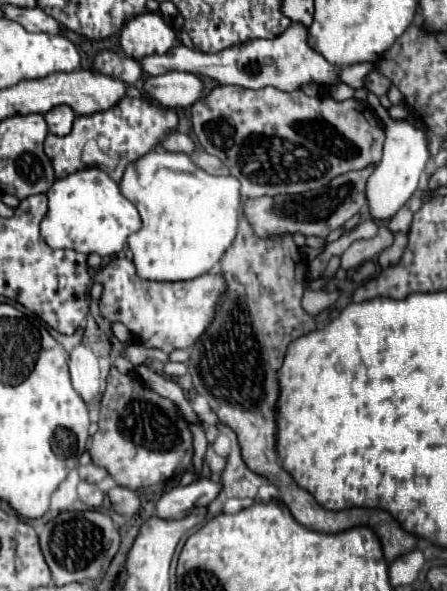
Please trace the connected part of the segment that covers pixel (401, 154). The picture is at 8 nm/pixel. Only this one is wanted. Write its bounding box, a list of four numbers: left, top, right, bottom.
[365,91,429,221]

